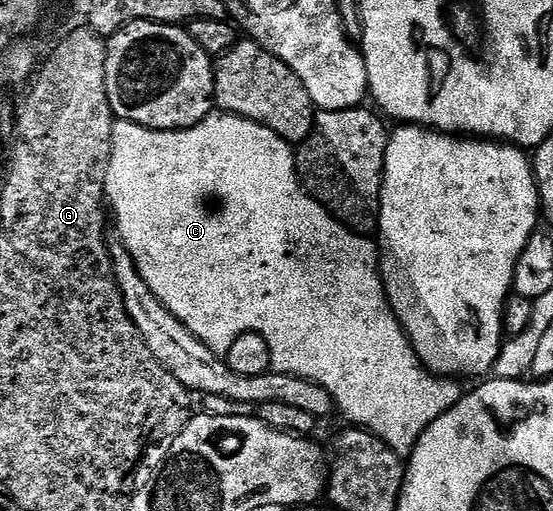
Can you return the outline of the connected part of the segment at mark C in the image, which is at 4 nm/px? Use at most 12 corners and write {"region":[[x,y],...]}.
{"region":[[114,121],[108,209],[211,352],[395,453],[461,399],[295,150]]}

